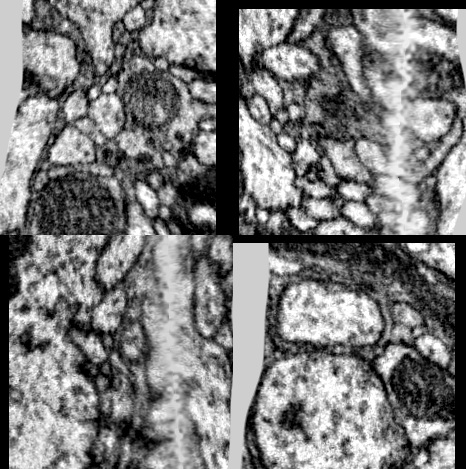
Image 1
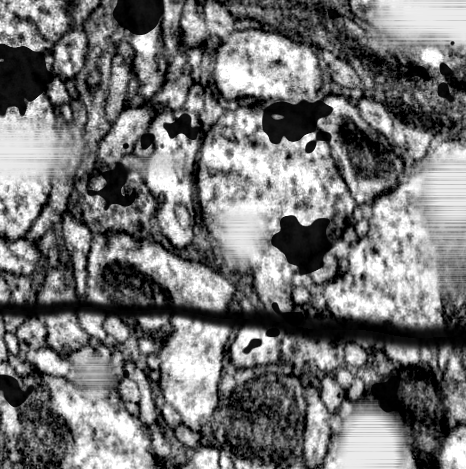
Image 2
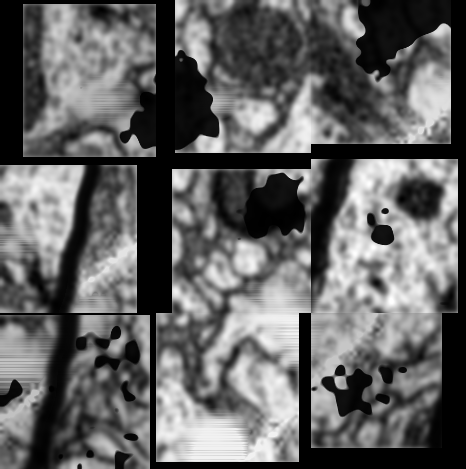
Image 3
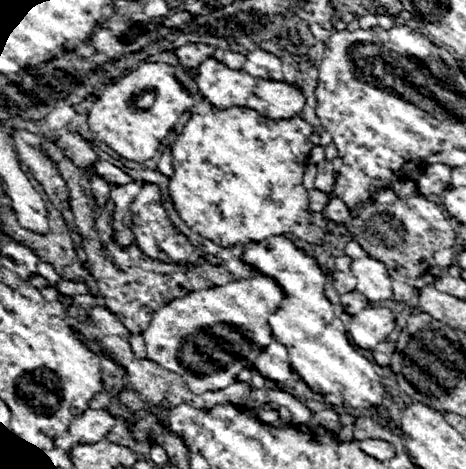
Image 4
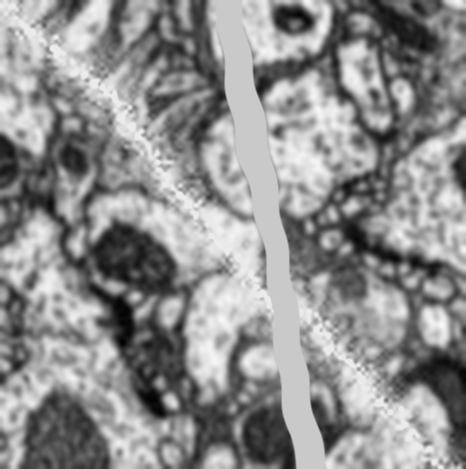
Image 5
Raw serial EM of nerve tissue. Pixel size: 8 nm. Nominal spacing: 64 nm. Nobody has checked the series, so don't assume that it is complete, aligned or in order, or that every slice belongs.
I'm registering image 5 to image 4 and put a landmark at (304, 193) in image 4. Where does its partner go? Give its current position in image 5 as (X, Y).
(325, 206)

